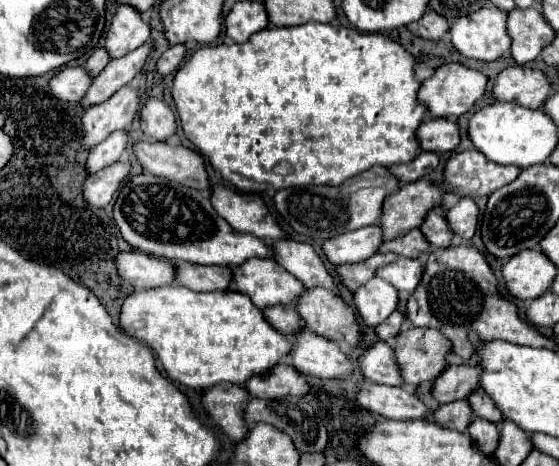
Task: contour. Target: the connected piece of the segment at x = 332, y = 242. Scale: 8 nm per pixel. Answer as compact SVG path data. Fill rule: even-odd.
M380 224L358 228L356 232L344 232L344 236L334 236L324 242L326 258L332 264L346 264L346 262L362 262L374 256L384 242L384 234Z

